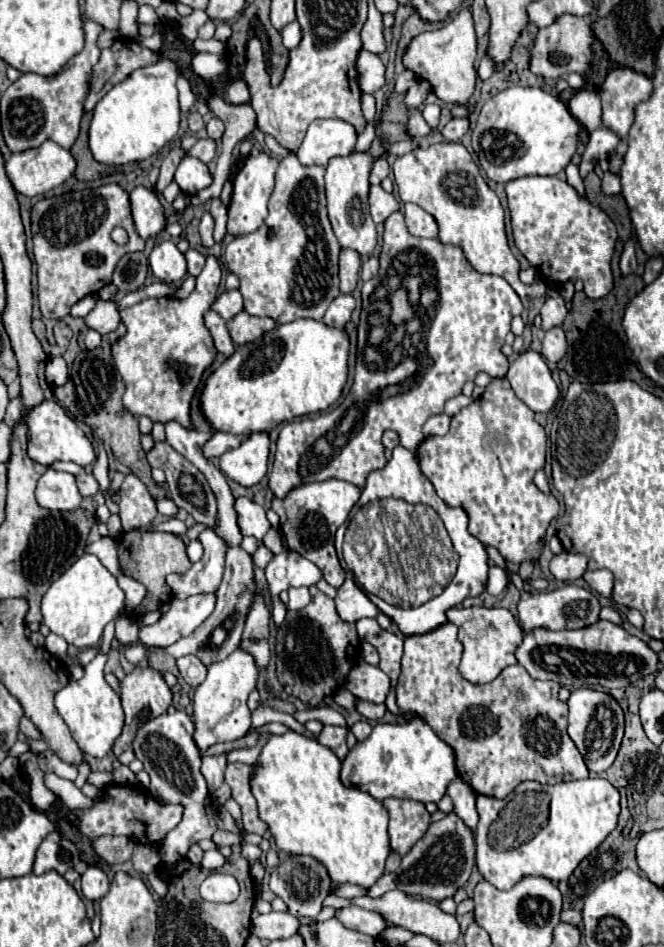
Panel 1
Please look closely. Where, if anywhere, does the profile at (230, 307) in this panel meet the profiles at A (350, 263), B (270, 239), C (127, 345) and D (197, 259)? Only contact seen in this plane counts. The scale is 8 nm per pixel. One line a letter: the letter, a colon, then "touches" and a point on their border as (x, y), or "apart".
A: apart
B: touches (242, 298)
C: touches (213, 303)
D: apart

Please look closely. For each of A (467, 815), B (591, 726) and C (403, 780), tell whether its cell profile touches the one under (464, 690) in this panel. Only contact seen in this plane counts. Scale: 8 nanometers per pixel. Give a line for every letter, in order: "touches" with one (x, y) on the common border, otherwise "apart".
A: touches (466, 783)
B: touches (573, 740)
C: touches (442, 740)

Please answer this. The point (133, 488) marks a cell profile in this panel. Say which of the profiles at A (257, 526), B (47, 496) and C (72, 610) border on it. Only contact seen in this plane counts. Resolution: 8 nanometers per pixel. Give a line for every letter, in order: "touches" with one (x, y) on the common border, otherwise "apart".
A: apart
B: apart
C: apart

